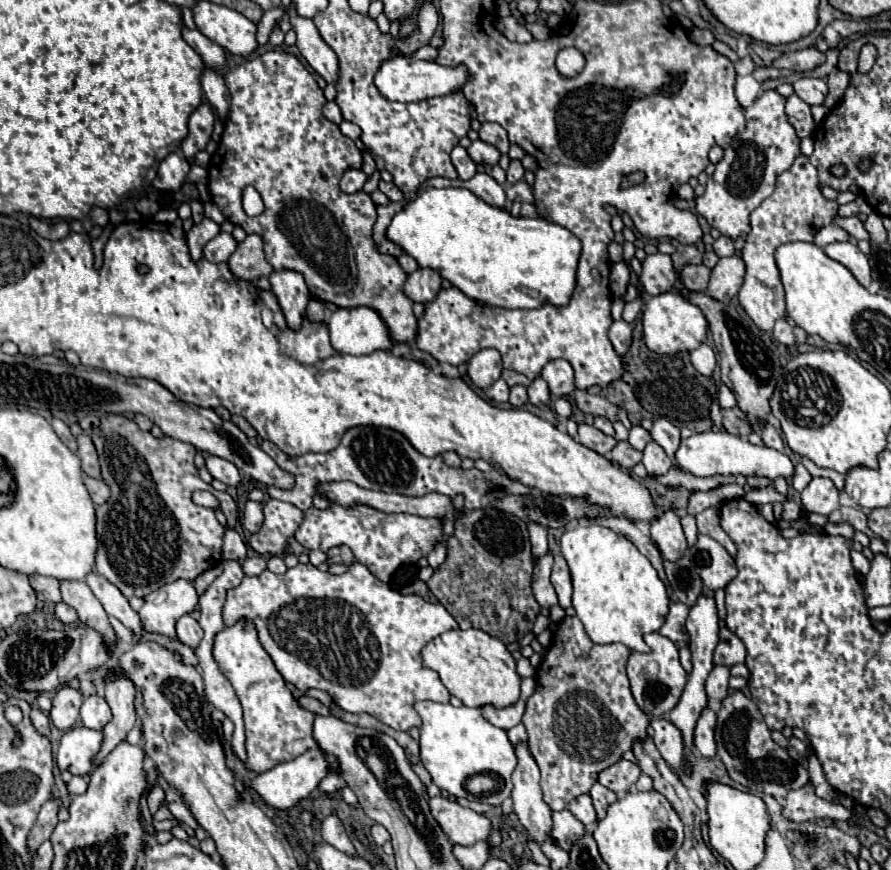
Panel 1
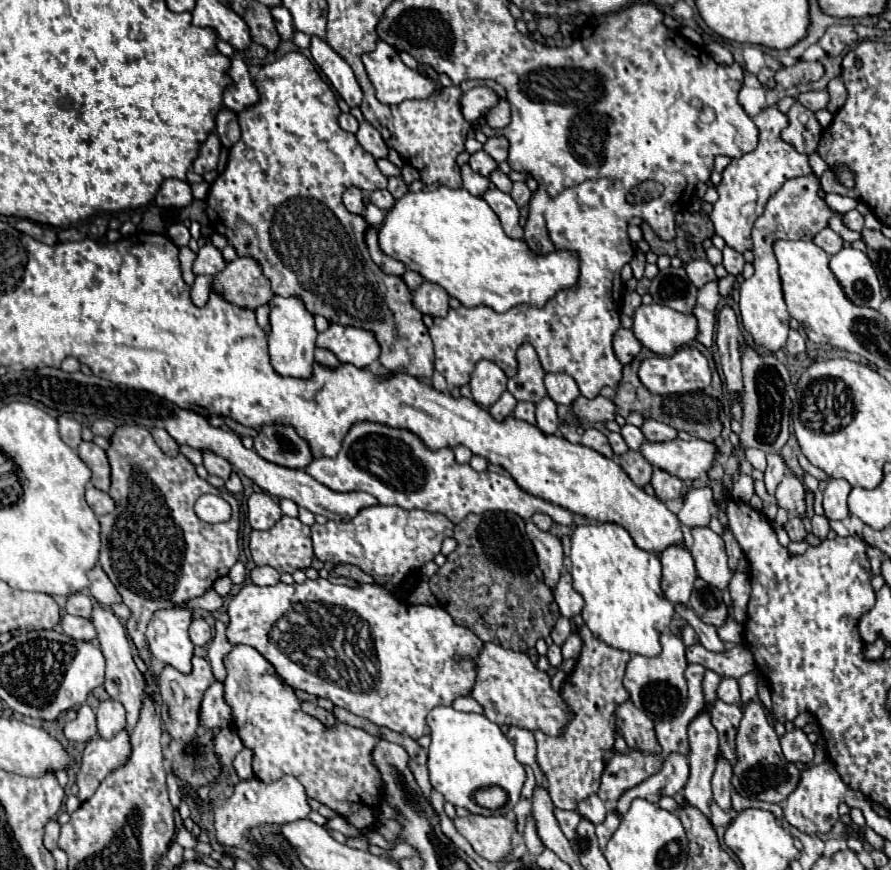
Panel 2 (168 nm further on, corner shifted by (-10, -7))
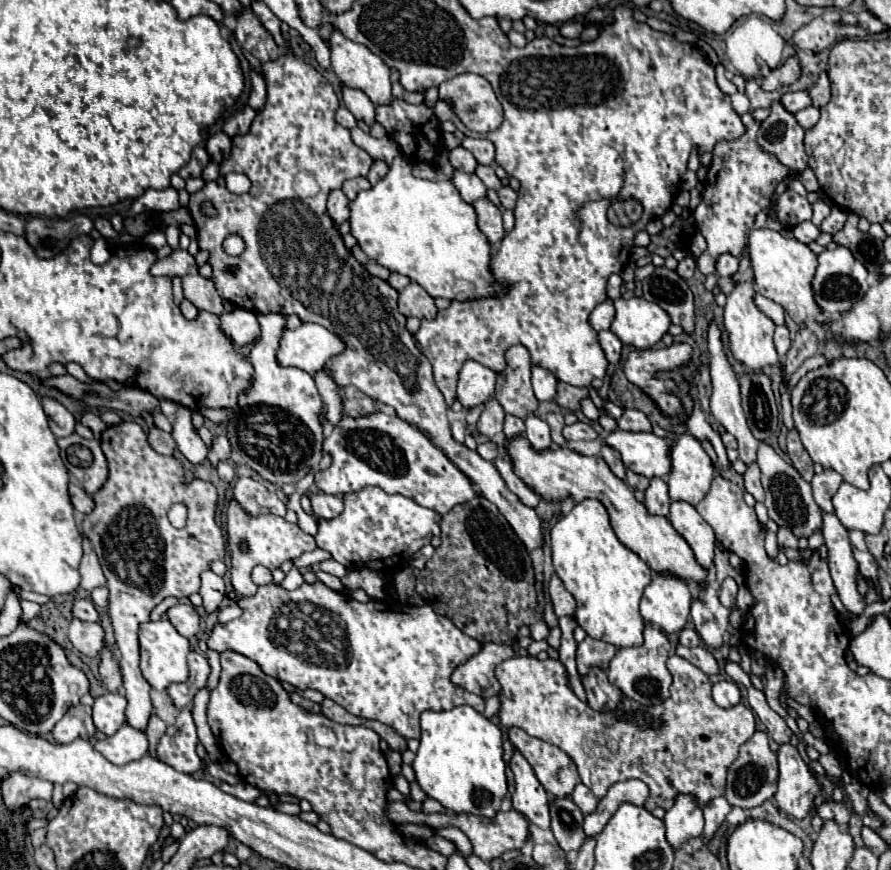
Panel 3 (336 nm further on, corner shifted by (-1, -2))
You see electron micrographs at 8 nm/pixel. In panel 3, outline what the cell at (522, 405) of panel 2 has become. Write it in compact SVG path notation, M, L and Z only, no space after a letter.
M506 416L506 422L504 422L504 438L506 442L518 438L524 434L524 422L520 418L514 418L514 416Z

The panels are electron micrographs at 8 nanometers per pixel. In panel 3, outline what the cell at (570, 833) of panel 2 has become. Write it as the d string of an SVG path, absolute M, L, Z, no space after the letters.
M518 750L514 752L510 760L510 768L514 772L516 790L512 794L512 808L520 814L524 814L534 826L538 828L550 828L550 814L548 814L548 794L534 778L534 770L530 770L530 764Z

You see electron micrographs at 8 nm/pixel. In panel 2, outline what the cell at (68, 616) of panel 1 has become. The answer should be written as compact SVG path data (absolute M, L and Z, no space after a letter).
M65 615L61 619L61 627L63 627L63 633L73 637L73 639L81 639L81 641L91 641L95 639L95 629L93 625L83 619L83 617L75 617L75 615Z

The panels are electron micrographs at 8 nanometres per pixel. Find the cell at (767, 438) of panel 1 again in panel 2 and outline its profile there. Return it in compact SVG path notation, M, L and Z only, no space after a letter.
M767 453L767 469L765 469L765 485L769 493L775 493L777 485L785 475L785 459L779 453Z

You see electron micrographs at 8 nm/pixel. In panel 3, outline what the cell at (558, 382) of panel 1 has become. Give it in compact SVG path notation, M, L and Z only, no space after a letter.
M540 366L532 368L532 388L538 400L554 400L556 382L558 380L554 378L554 374L550 374L550 370L544 370Z

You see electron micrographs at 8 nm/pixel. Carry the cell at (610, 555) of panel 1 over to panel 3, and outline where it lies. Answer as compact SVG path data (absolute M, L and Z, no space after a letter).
M590 498L576 502L574 508L554 524L550 536L554 570L578 604L574 614L578 626L584 628L588 636L610 642L616 648L640 646L644 620L638 604L644 588L652 580L652 570L616 538L606 508Z

